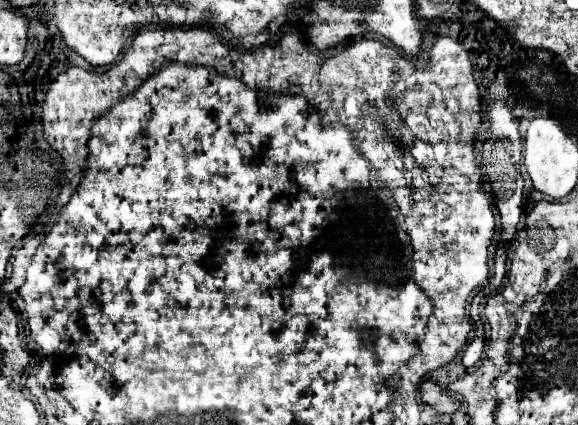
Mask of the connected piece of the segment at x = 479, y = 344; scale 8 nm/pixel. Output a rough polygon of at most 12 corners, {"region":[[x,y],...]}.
{"region":[[472,338],[468,342],[462,362],[468,368],[480,360],[484,338]]}

